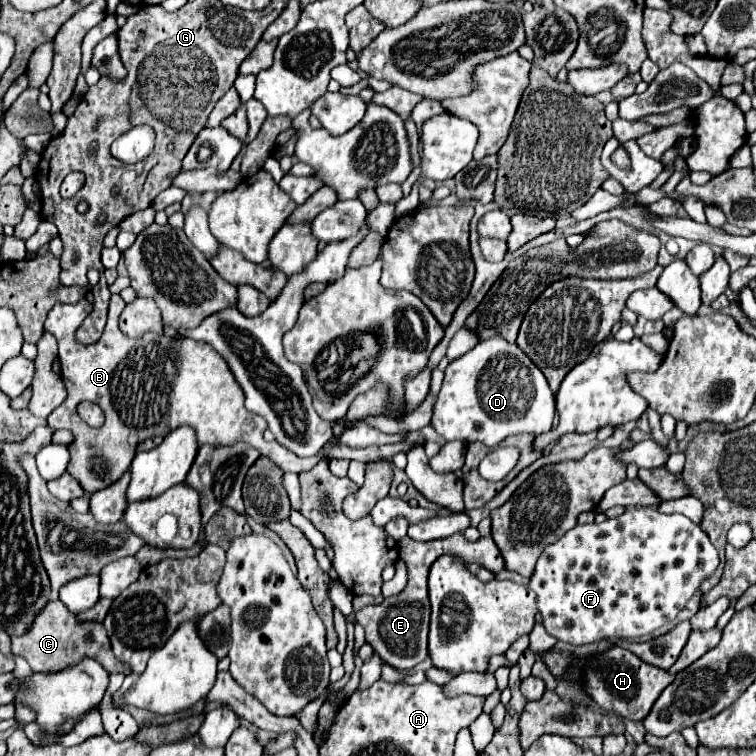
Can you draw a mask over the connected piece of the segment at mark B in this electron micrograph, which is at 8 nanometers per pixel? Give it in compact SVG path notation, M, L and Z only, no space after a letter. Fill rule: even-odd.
M119 294L111 296L109 302L109 318L103 330L103 336L95 344L79 344L75 340L75 332L81 322L89 316L91 304L83 298L77 304L55 304L45 320L45 330L51 332L59 342L59 364L61 378L67 386L65 402L51 412L47 418L51 428L67 428L75 434L75 442L69 446L71 466L67 472L75 476L81 486L93 494L123 476L123 472L131 466L135 456L135 446L141 440L153 436L165 436L175 430L179 424L191 424L197 432L199 444L211 442L213 446L227 446L231 442L251 442L261 450L263 456L279 460L279 466L285 472L301 474L311 470L323 456L327 460L347 458L359 462L371 460L391 460L395 454L407 454L416 443L401 442L387 446L369 446L369 448L349 448L345 444L329 444L317 456L311 458L295 458L295 454L287 454L277 444L269 444L263 440L265 422L257 414L245 408L245 394L235 382L233 372L227 362L215 352L209 344L189 340L189 338L167 338L155 332L143 334L141 340L133 340L121 334L117 328L119 320ZM171 344L171 350L169 350ZM127 356L129 356L129 372L127 372ZM83 400L91 400L99 404L105 412L105 424L101 428L87 426L81 418L77 418L77 404ZM279 448L279 452L275 452Z

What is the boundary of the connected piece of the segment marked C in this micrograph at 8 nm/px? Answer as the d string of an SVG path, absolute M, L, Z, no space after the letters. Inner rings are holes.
M47 602L47 606L35 616L31 628L21 634L21 636L11 636L11 652L15 656L23 656L29 666L35 672L61 672L67 666L75 666L79 664L83 658L93 658L99 664L103 664L103 668L107 672L121 672L121 674L131 674L129 666L119 662L111 650L107 632L103 628L103 624L99 622L79 622L75 614L71 614L67 610L67 606L63 602ZM95 630L95 640L85 640L85 634L91 634Z

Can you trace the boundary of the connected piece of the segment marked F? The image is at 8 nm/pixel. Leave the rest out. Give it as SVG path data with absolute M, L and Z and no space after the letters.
M627 508L621 516L611 520L577 524L555 544L547 546L537 562L529 588L537 594L545 630L561 642L583 646L603 638L635 640L655 630L661 636L677 626L691 596L717 566L717 550L699 524L693 524L681 514L661 514L657 508Z

